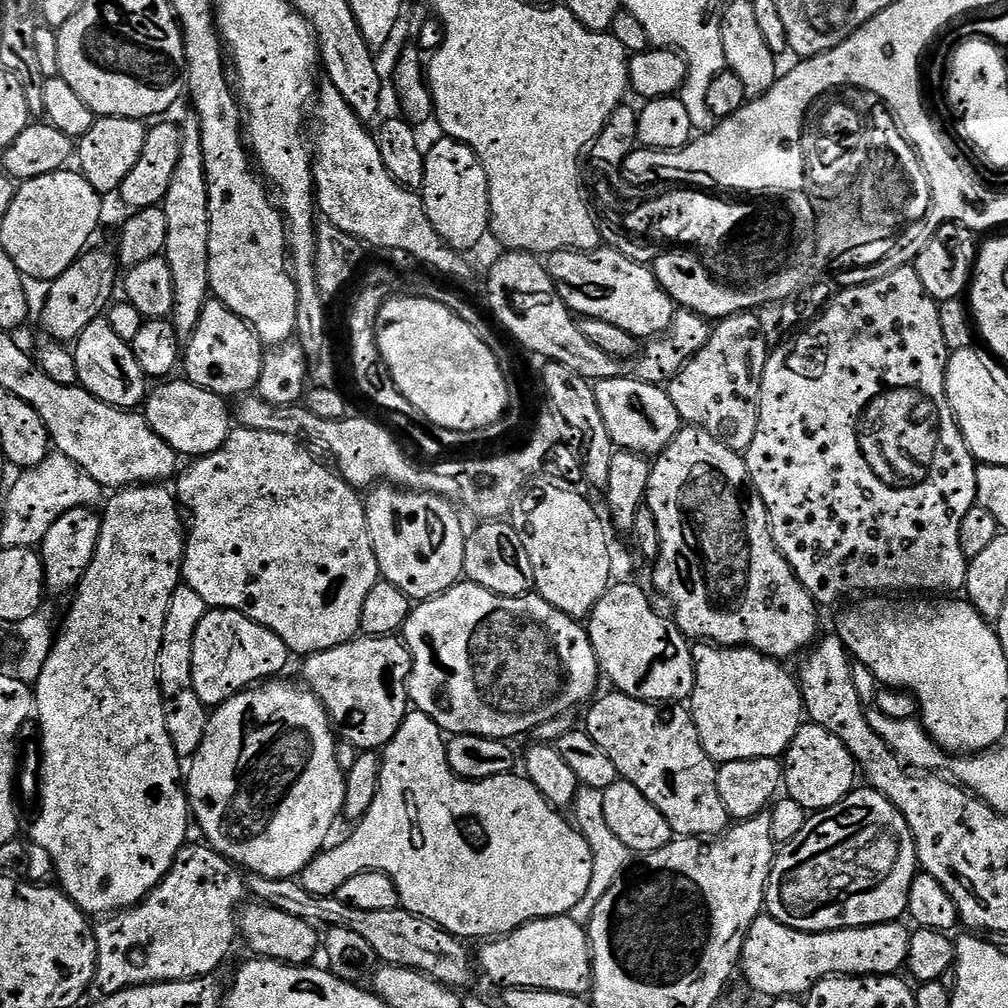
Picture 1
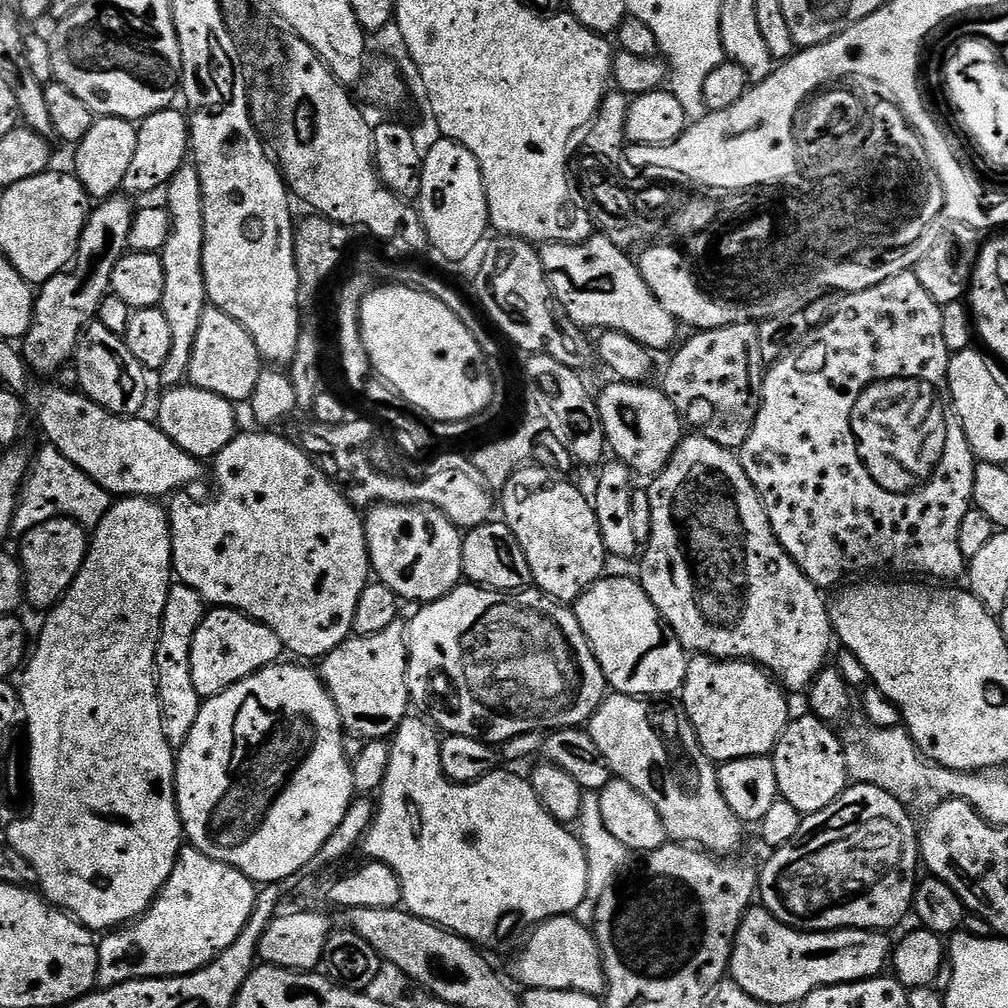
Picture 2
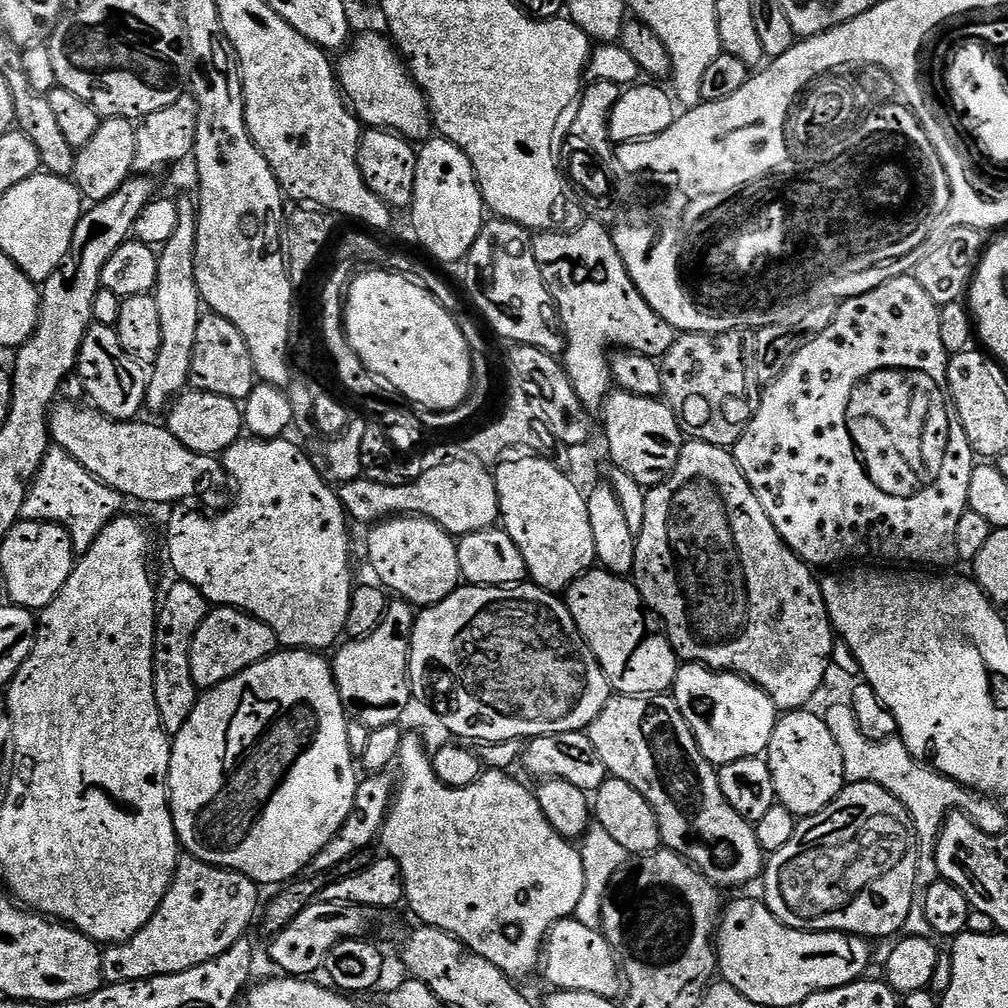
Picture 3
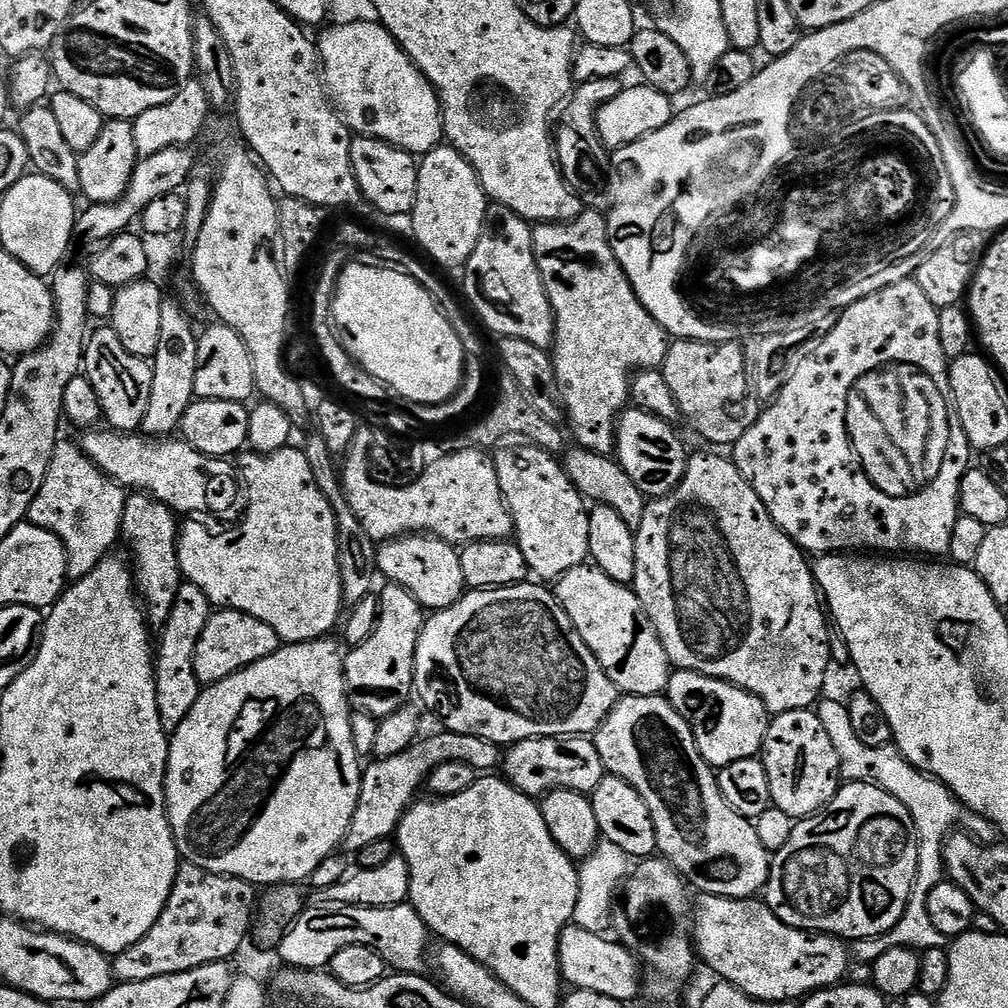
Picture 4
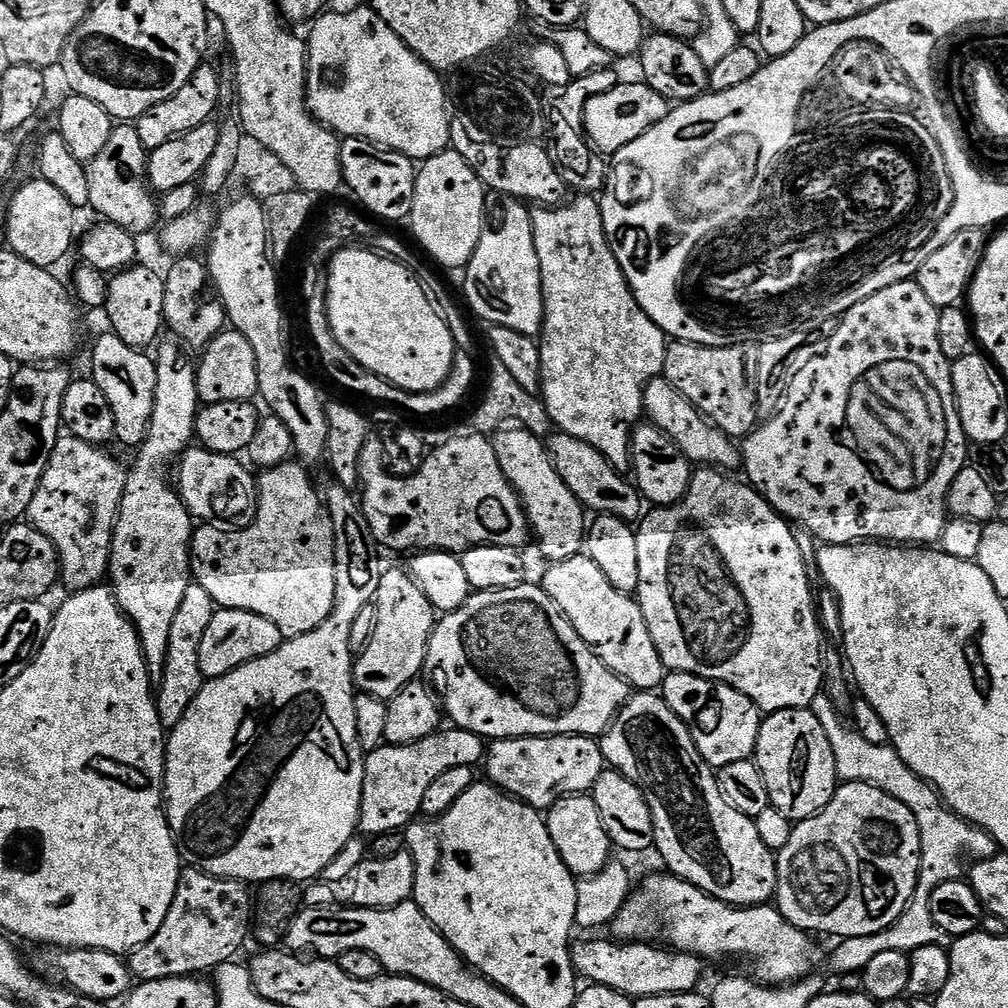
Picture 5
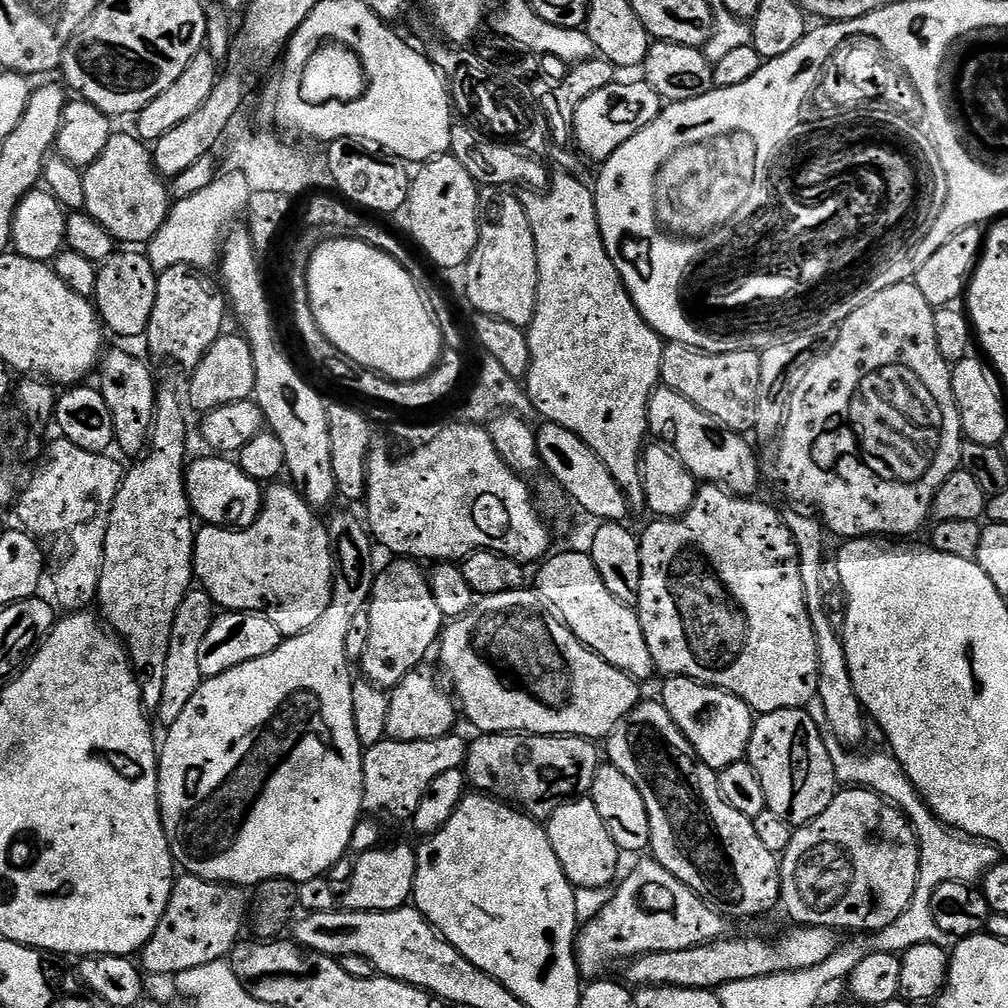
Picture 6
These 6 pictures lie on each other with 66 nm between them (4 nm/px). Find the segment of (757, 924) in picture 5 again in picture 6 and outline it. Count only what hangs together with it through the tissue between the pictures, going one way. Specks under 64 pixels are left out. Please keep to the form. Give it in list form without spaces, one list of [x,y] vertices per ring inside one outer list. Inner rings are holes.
[[[644,858],[640,865],[625,878],[624,881],[619,881],[620,889],[617,890],[616,896],[614,895],[609,899],[608,905],[602,910],[602,914],[598,914],[598,918],[594,918],[589,924],[583,925],[579,929],[578,939],[576,941],[576,963],[580,966],[580,975],[584,978],[600,978],[605,975],[604,972],[607,968],[615,966],[619,960],[623,962],[631,962],[636,959],[637,956],[645,956],[646,954],[654,954],[655,952],[669,952],[670,950],[690,950],[691,948],[697,948],[699,944],[713,944],[715,940],[721,939],[725,935],[724,923],[726,923],[725,917],[721,913],[717,912],[712,905],[707,904],[704,899],[697,894],[694,890],[690,890],[683,884],[678,878],[674,878],[674,874],[670,874],[670,870],[666,870],[661,866],[655,858]]]

